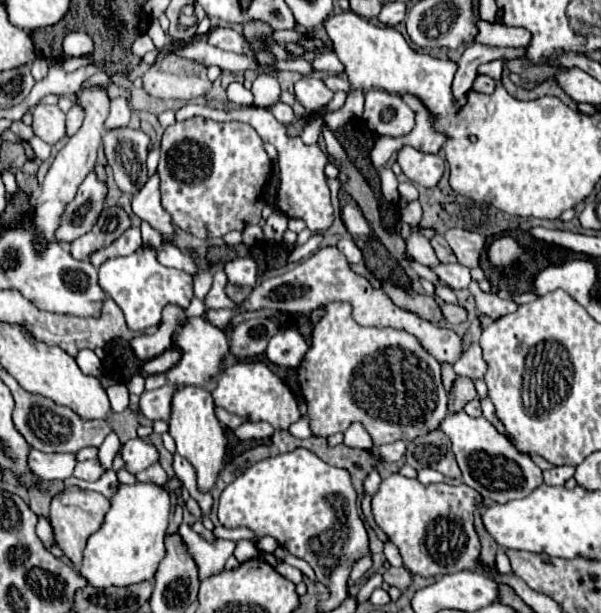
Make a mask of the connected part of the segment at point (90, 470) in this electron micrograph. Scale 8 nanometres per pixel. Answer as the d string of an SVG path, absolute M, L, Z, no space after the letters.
M98 458L86 460L86 462L78 462L76 468L74 468L74 476L76 476L76 478L82 478L82 480L86 480L86 482L96 482L96 480L100 480L100 476L102 476L104 472L106 472L106 470L104 470L104 466L100 464Z

